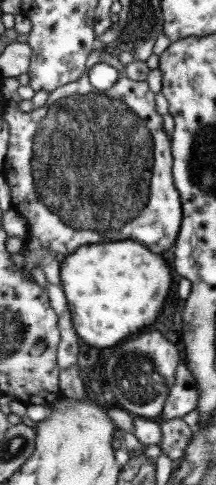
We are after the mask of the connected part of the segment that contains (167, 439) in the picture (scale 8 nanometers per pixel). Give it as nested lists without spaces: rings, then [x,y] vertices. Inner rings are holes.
[[[181,419],[158,422],[158,428],[161,432],[160,443],[158,443],[160,452],[166,455],[170,462],[180,459],[193,434],[190,428]]]

